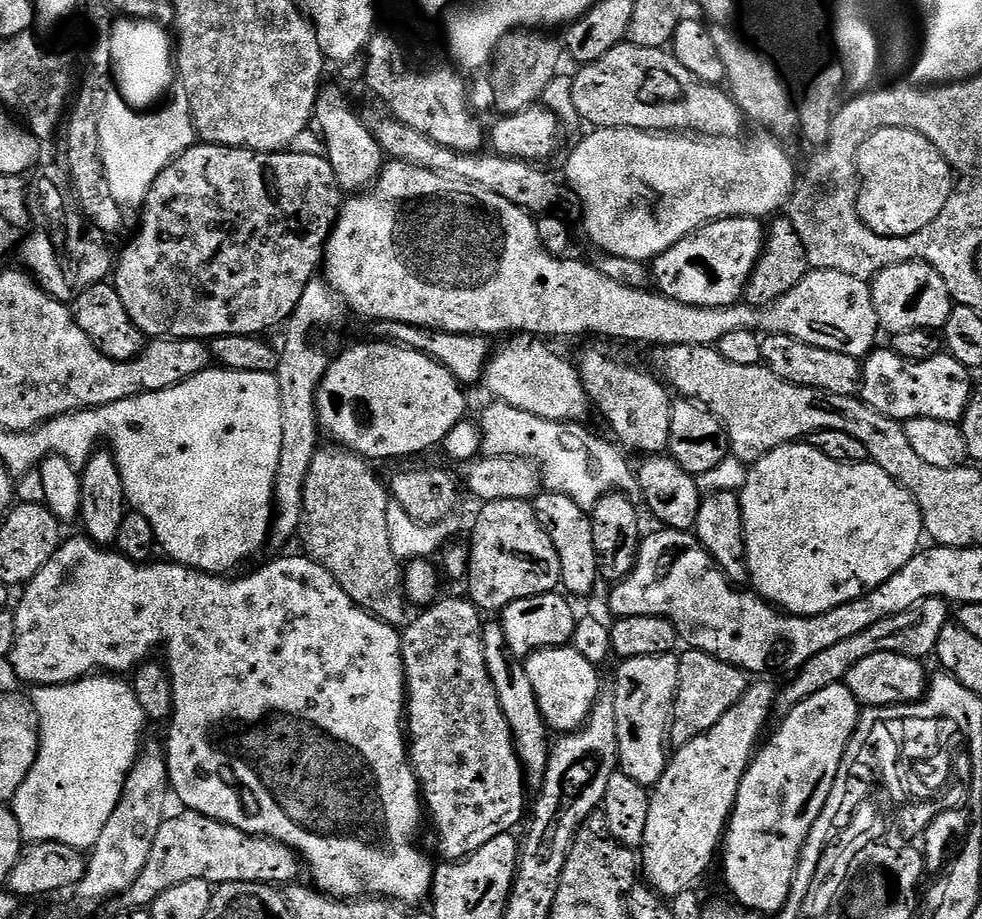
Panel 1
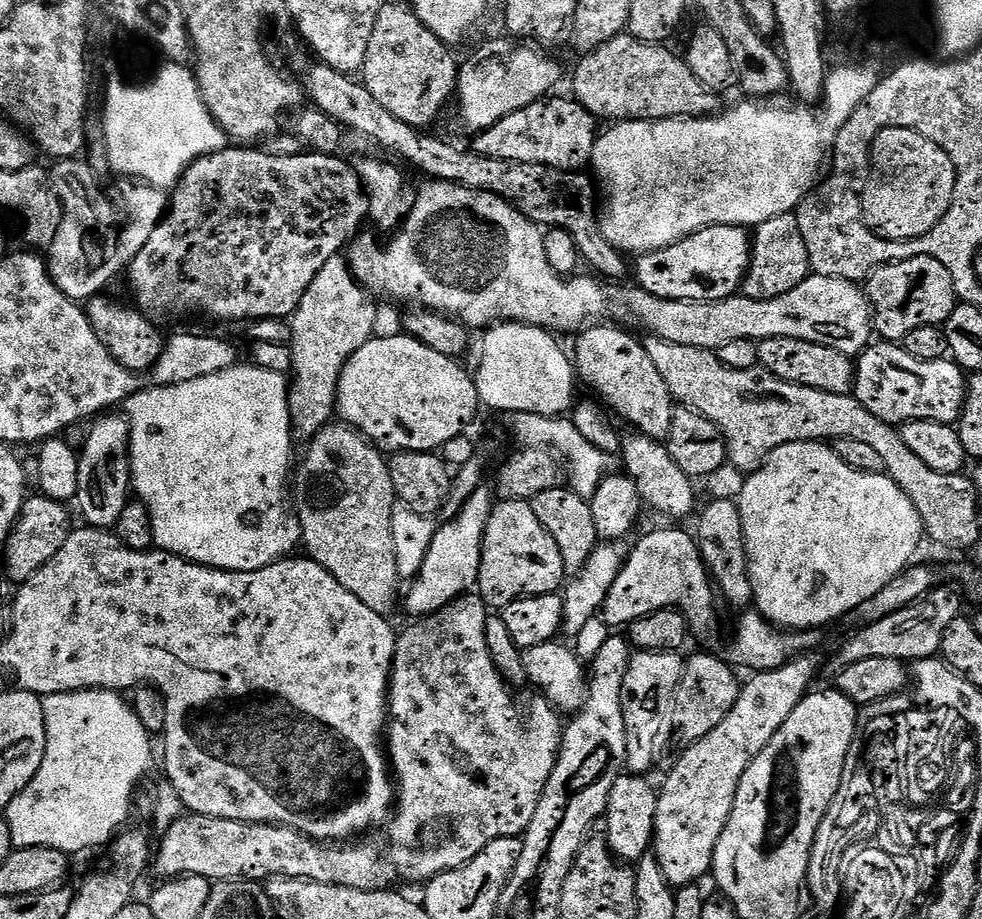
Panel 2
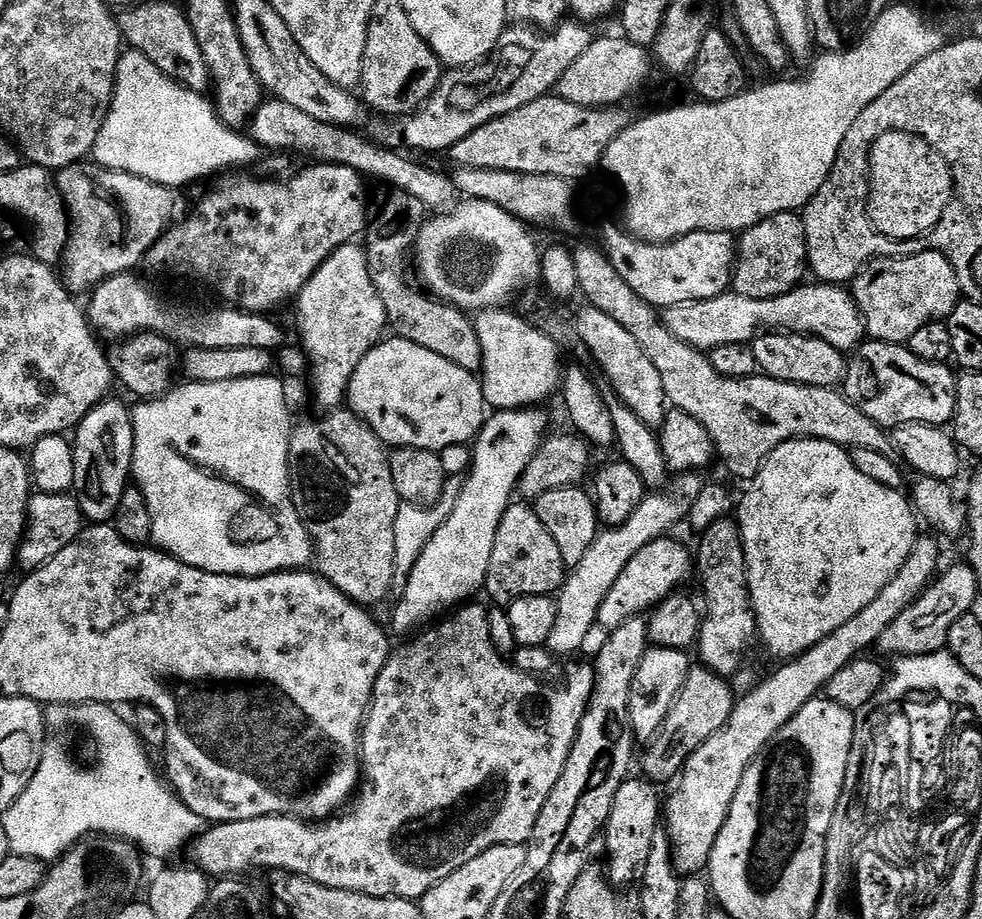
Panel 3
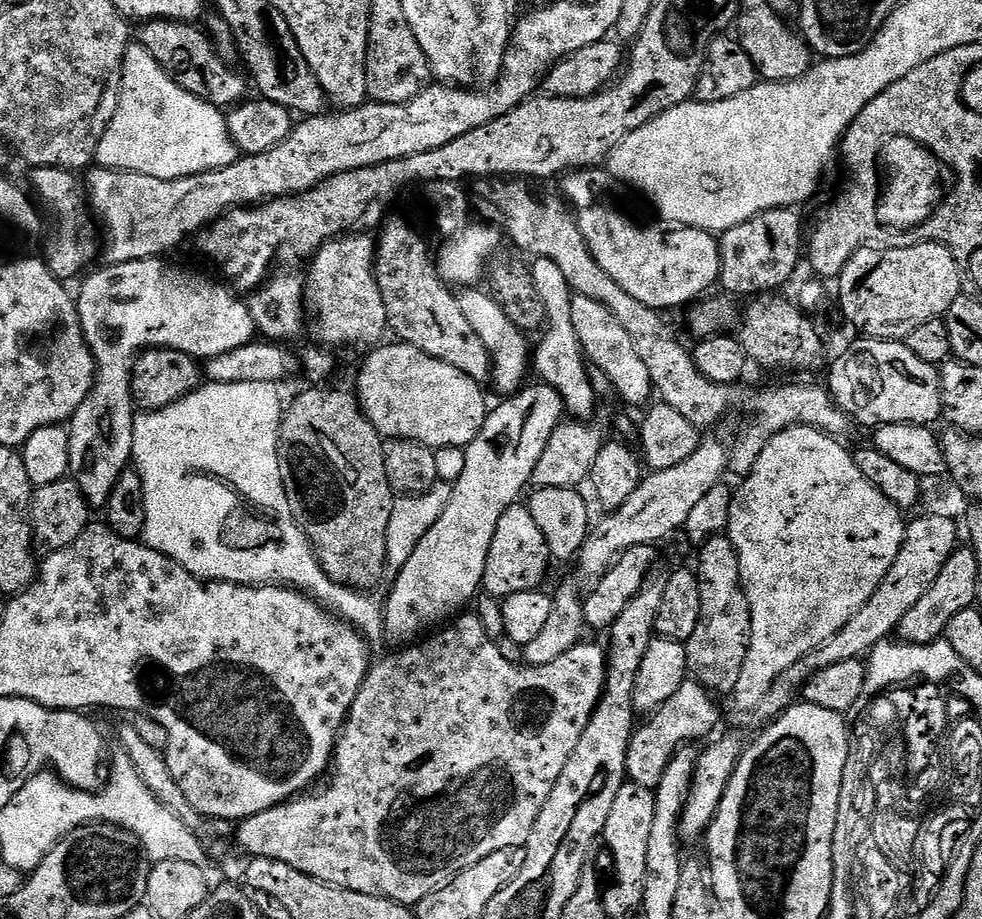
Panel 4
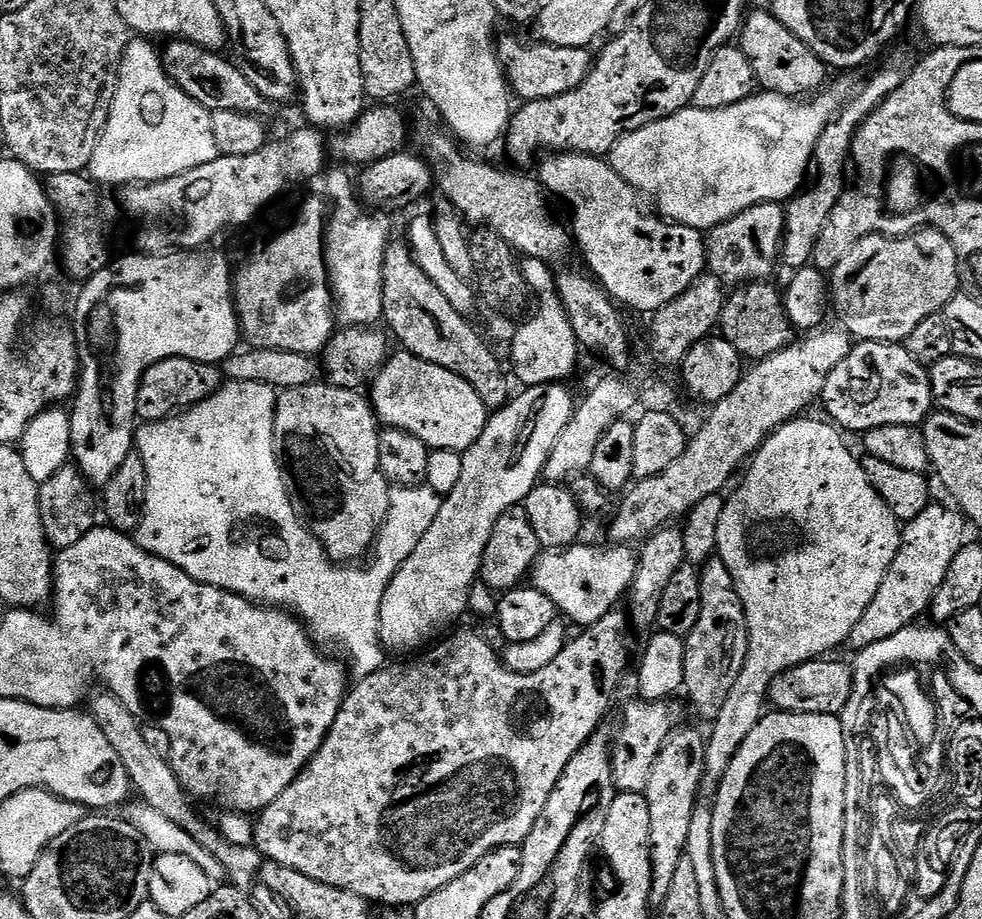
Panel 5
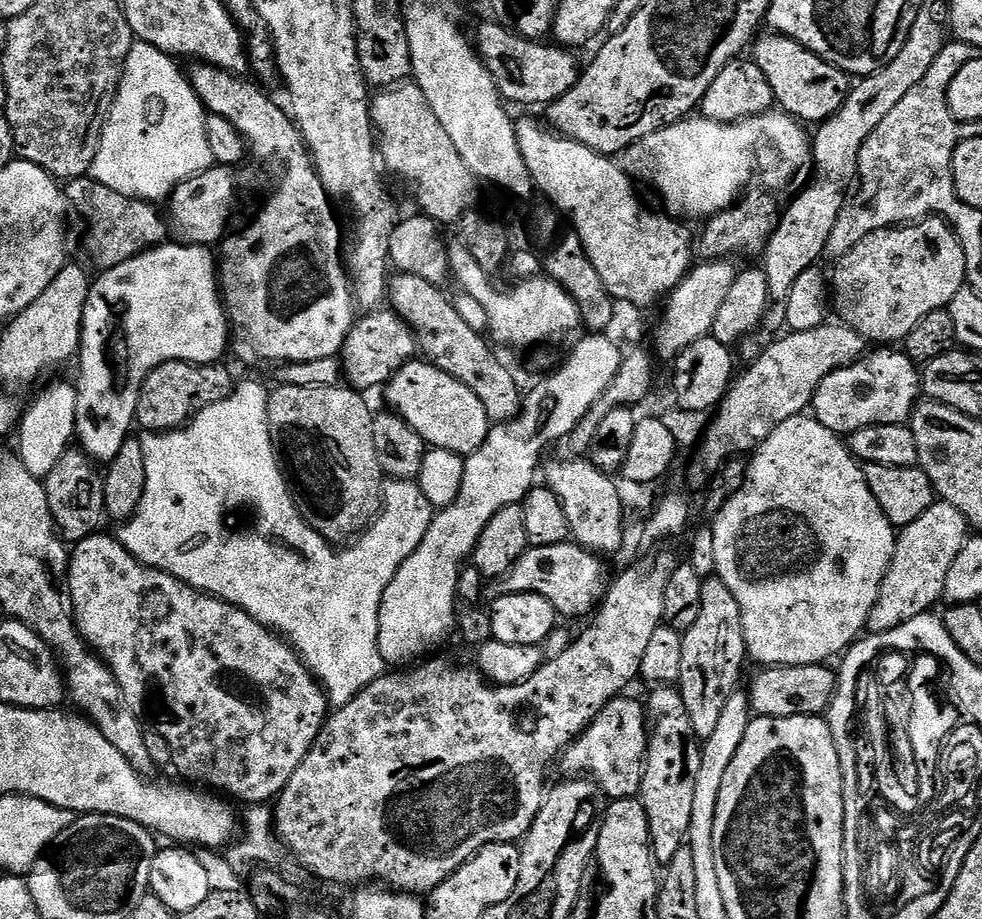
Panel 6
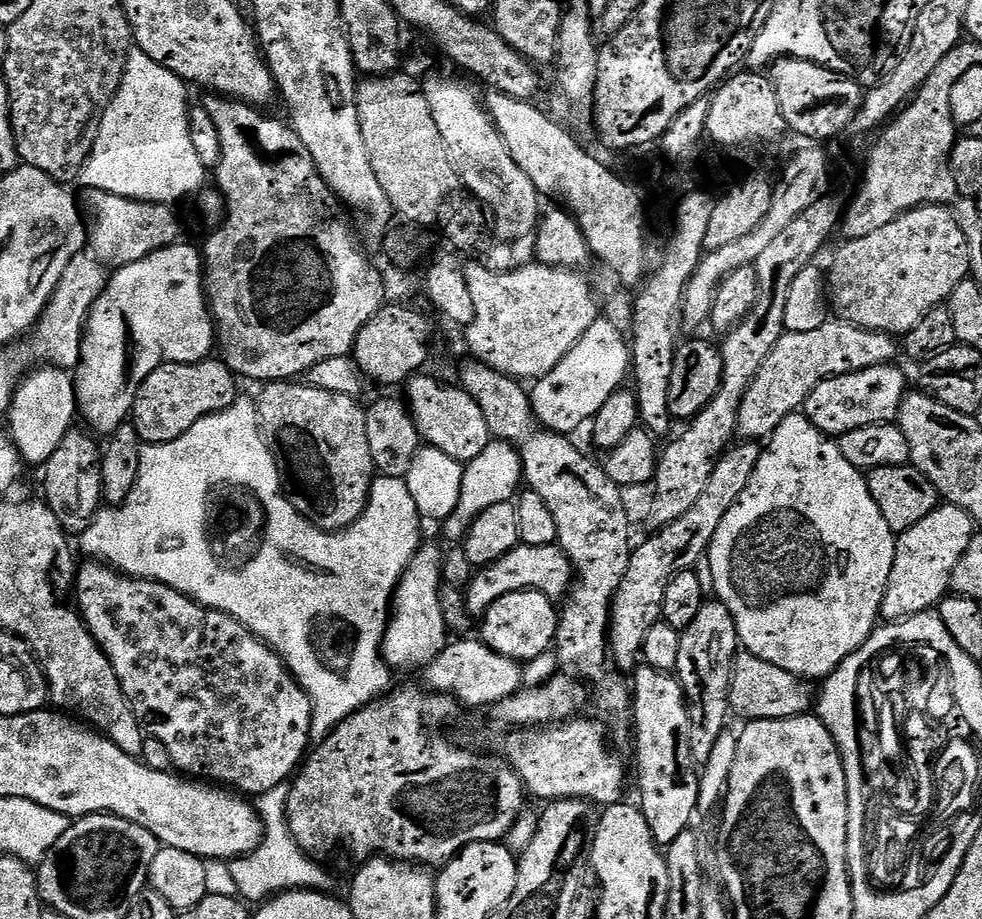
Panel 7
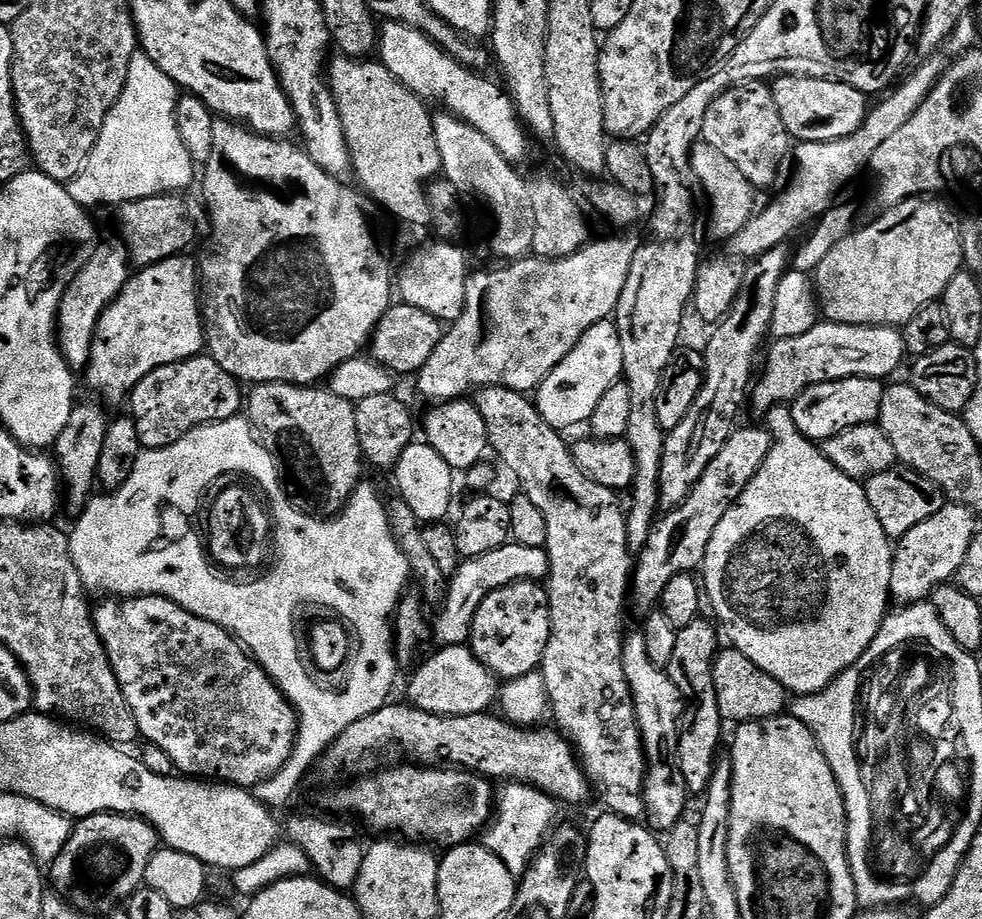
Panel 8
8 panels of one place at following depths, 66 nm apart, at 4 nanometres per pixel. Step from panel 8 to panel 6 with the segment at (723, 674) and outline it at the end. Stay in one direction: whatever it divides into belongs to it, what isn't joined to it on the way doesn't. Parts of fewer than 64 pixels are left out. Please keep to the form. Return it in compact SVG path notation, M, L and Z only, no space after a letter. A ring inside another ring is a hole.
M783 664L764 666L760 673L752 680L752 685L746 688L746 695L751 711L756 716L777 716L778 718L790 718L791 716L824 716L828 711L832 695L836 693L837 673L831 672L828 664L807 664L806 666L790 666L785 668Z

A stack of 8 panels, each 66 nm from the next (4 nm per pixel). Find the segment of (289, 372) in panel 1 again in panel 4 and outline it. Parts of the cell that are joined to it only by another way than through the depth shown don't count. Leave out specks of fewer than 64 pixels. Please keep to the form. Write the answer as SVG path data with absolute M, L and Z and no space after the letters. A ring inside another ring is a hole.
M345 234L328 241L312 257L312 270L306 274L306 308L316 319L316 332L320 335L319 343L333 350L356 348L359 344L376 346L385 339L389 331L386 318L386 305L382 302L382 290L378 290L376 281L376 245L368 234Z

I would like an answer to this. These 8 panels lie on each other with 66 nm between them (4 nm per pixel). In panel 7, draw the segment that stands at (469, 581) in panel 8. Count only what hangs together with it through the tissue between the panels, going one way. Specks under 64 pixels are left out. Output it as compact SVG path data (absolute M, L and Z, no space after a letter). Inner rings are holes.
M519 543L514 550L507 552L502 558L498 558L492 564L479 569L473 575L466 589L466 601L468 613L474 618L483 617L484 611L498 598L515 592L540 592L548 596L554 602L567 597L574 579L572 563L568 561L568 555L560 549L559 543L546 546L530 546Z

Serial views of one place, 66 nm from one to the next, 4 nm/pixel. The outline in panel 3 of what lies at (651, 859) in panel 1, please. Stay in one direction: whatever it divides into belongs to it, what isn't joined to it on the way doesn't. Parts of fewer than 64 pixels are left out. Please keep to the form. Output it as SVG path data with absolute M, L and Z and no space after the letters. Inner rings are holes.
M921 535L900 573L885 586L878 598L874 598L874 602L870 602L870 606L866 606L866 610L854 614L850 622L842 622L834 634L822 638L822 642L810 646L802 655L781 663L773 676L754 685L744 697L741 695L732 707L726 726L722 726L718 734L706 738L706 742L688 756L678 783L671 789L672 797L666 800L666 831L677 873L700 874L707 869L714 842L730 814L734 794L738 794L746 770L757 763L759 756L756 755L775 741L778 730L782 730L802 706L817 699L827 689L830 678L834 678L838 670L863 657L871 644L880 644L882 634L886 634L894 618L911 606L936 579L939 564L939 542Z

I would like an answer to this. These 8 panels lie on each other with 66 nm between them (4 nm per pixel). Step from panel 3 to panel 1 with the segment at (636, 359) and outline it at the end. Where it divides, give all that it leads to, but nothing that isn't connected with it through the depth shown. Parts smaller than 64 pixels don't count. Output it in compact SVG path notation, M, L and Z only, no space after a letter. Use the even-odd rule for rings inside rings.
M600 348L590 349L578 361L578 369L581 382L591 400L591 407L604 415L605 422L612 427L611 435L625 449L633 448L636 452L644 452L640 454L660 454L667 449L673 397L668 396L669 389L663 383L660 385L650 373L643 372Z

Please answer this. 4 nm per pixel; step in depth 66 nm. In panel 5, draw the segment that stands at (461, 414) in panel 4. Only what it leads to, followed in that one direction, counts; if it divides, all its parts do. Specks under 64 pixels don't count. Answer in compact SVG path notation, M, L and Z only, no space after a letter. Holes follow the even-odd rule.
M403 350L389 355L371 381L372 409L381 425L414 434L422 438L429 450L441 448L461 454L467 452L488 425L490 410L480 395L458 374L442 366L434 366Z

